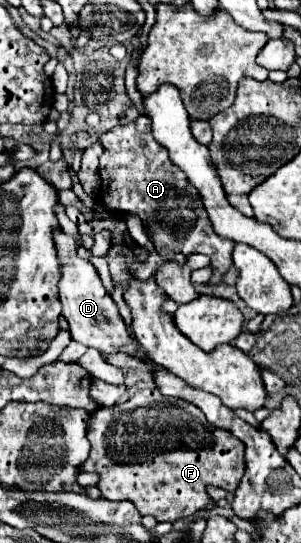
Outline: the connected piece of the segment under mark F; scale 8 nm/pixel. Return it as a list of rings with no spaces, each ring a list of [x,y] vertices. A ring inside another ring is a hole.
[[[142,390],[142,392],[136,392],[136,396],[132,396],[124,404],[116,404],[116,406],[110,406],[110,408],[98,408],[90,416],[90,422],[88,422],[88,440],[92,444],[92,450],[90,450],[88,460],[78,466],[78,472],[98,474],[98,478],[100,478],[98,480],[98,490],[102,492],[102,496],[106,500],[130,500],[142,516],[152,514],[158,522],[174,522],[178,518],[186,518],[186,516],[196,514],[198,510],[202,510],[204,506],[208,506],[212,502],[212,498],[208,496],[208,490],[206,490],[208,486],[216,486],[216,488],[224,488],[228,492],[234,492],[238,488],[240,480],[242,480],[242,474],[244,474],[244,446],[238,438],[234,438],[228,430],[210,426],[210,422],[206,422],[206,416],[194,404],[190,404],[186,400],[178,400],[178,398],[166,398],[158,390]]]

